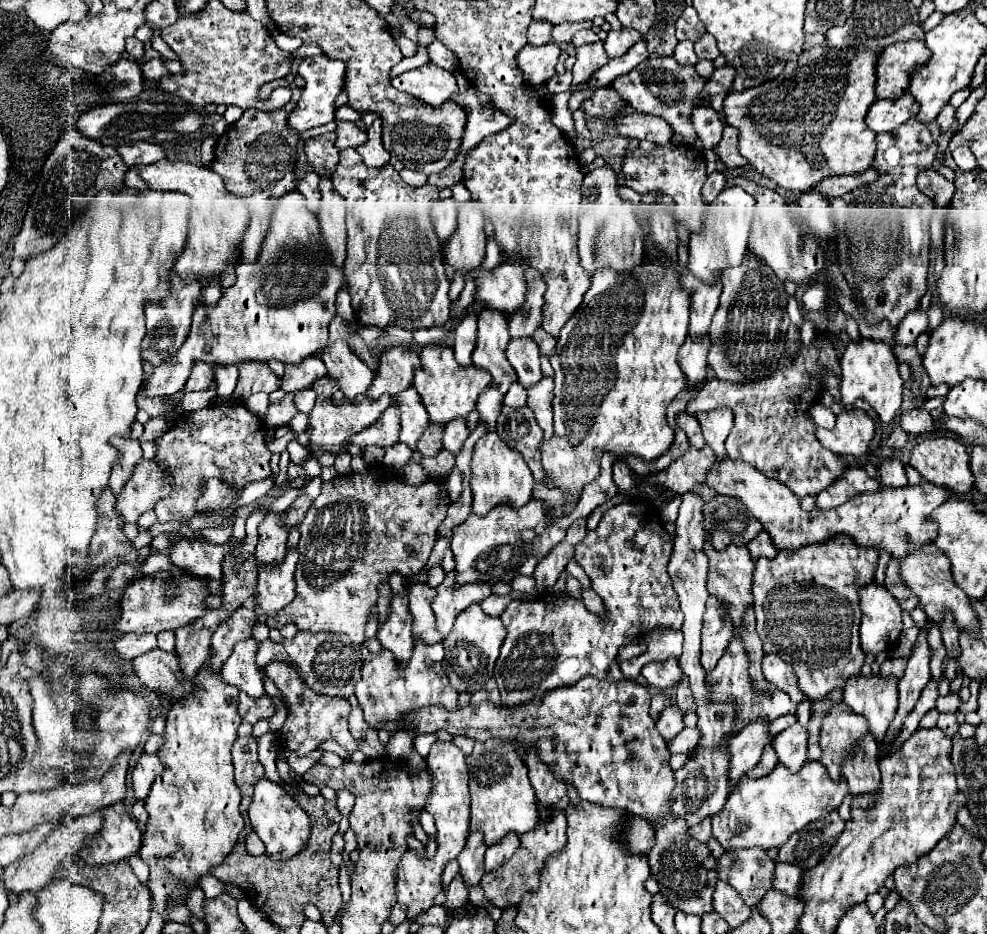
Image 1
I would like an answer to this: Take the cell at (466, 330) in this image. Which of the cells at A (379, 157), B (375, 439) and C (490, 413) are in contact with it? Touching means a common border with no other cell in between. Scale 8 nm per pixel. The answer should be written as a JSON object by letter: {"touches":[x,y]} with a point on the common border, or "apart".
{"A":"apart","B":"apart","C":"apart"}

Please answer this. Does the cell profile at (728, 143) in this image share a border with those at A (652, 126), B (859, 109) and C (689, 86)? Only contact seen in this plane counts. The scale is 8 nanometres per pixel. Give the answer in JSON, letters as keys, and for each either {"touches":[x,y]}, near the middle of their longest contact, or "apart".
{"A":"apart","B":{"touches":[738,141]},"C":"apart"}

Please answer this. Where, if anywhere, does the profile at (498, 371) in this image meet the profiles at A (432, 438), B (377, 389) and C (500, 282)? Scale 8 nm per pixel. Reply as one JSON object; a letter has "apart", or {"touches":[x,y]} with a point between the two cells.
{"A":"apart","B":"apart","C":{"touches":[495,309]}}

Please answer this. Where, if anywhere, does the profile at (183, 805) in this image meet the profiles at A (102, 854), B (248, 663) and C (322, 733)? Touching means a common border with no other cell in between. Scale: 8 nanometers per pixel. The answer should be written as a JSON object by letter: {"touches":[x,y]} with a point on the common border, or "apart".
{"A":{"touches":[141,842]},"B":{"touches":[228,683]},"C":"apart"}

